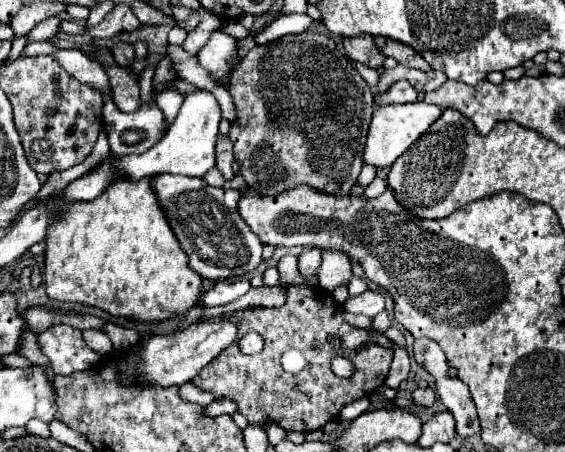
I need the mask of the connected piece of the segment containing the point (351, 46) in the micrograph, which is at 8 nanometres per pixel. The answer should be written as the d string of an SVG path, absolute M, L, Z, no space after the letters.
M363 34L363 36L355 36L355 38L345 38L343 46L345 46L345 54L353 62L361 62L361 64L375 68L375 70L379 70L385 62L385 58L379 54L379 50L373 42L373 36Z

